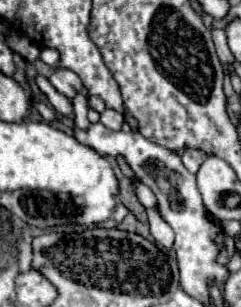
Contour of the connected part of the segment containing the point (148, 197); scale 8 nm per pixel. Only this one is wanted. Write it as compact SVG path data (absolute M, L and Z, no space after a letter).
M134 182L134 194L136 194L136 198L140 200L140 204L144 208L152 208L154 212L158 212L158 208L156 208L156 196L154 196L154 192L148 186L144 186L140 182Z

